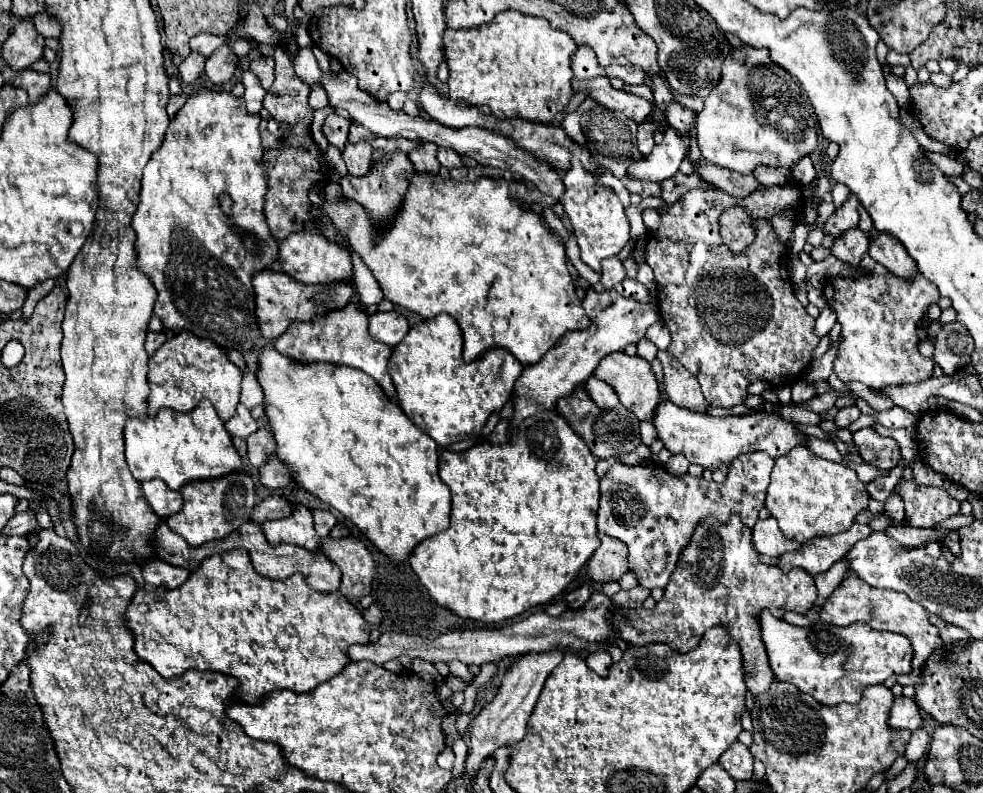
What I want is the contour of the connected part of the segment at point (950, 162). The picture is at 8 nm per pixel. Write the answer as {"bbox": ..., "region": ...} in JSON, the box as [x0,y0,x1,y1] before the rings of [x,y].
{"bbox":[925,151,963,177],"region":[[[925,151],[925,153],[927,153],[927,157],[929,157],[947,177],[961,177],[961,175],[963,175],[963,165],[961,165],[957,159],[949,157],[949,155],[941,155],[941,153],[929,153],[929,151]]]}

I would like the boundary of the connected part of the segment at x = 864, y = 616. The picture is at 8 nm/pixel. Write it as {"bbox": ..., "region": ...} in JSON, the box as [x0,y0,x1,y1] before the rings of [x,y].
{"bbox":[821,575,945,673],"region":[[[849,575],[839,587],[837,591],[833,591],[833,595],[827,599],[827,603],[821,609],[821,619],[833,625],[853,625],[853,623],[865,623],[875,631],[891,631],[891,633],[901,633],[905,635],[911,645],[913,645],[913,671],[921,673],[927,659],[937,653],[939,657],[945,657],[945,645],[939,637],[937,627],[929,621],[927,611],[917,605],[915,601],[909,601],[909,597],[905,593],[895,593],[889,589],[873,589],[867,583],[863,583],[861,579],[857,579],[855,575]]]}

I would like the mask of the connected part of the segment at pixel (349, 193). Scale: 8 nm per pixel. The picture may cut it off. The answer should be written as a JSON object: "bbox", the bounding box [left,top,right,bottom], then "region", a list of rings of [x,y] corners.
{"bbox":[329,151,413,221],"region":[[[395,151],[395,153],[387,153],[383,161],[377,161],[375,167],[371,169],[371,173],[367,173],[365,177],[339,177],[336,171],[329,166],[329,174],[331,181],[337,181],[345,193],[345,197],[351,197],[353,201],[359,201],[359,205],[363,205],[363,209],[367,209],[367,213],[371,213],[371,217],[375,217],[375,221],[387,221],[387,217],[395,217],[395,209],[399,209],[399,201],[403,201],[403,193],[407,193],[407,185],[413,173],[413,165],[409,161],[409,157],[403,151]]]}

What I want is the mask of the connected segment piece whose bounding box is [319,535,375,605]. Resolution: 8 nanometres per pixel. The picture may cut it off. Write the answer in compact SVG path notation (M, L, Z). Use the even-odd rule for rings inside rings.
M349 535L341 539L321 539L319 551L327 555L329 561L339 565L341 591L353 605L357 605L357 601L371 591L371 581L375 575L375 561L369 549L357 535Z

